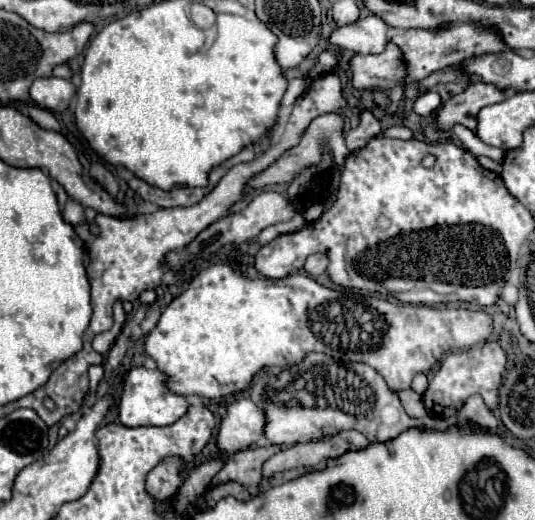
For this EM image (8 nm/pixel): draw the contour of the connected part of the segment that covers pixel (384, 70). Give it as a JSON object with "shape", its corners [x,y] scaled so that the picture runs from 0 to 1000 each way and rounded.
{"shape":[[[723,81],[712,104],[664,104],[652,115],[660,142],[660,165],[671,169],[712,169],[731,181],[731,192],[742,200],[753,185],[753,146],[757,127],[750,119],[750,96]]]}

